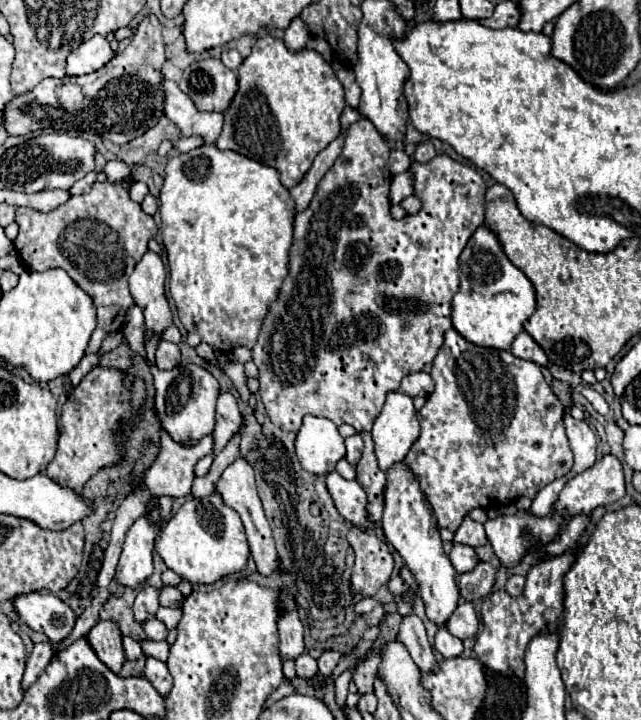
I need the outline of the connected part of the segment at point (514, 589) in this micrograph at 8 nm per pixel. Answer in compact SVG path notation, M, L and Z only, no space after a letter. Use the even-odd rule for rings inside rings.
M513 576L513 578L507 580L505 590L507 590L511 596L519 596L519 594L523 592L523 586L525 586L525 578L521 578L521 576Z

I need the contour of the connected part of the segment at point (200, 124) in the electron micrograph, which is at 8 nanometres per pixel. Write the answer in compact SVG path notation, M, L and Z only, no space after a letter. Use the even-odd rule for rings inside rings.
M161 80L165 100L163 112L165 116L179 126L183 136L201 136L205 144L215 144L223 130L223 114L217 112L197 112L195 104L185 96L179 86L171 80Z

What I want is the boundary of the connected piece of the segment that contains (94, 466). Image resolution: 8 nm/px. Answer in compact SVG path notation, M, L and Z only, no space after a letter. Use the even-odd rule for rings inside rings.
M93 368L79 386L69 394L61 412L61 432L57 443L57 454L45 468L45 476L53 482L71 488L81 494L85 482L95 476L103 466L117 462L115 428L121 418L131 410L129 400L139 406L145 398L145 386L141 380L129 380L125 374L113 368Z

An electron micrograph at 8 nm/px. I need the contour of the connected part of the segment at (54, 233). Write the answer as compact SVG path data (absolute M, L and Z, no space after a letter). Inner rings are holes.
M131 180L95 182L91 192L81 196L71 196L61 208L55 208L53 212L43 214L43 212L33 212L31 208L17 208L17 214L15 214L15 222L19 224L19 236L15 238L13 244L25 268L35 272L43 272L49 268L63 268L93 298L93 304L97 308L97 328L91 336L87 354L95 354L107 334L119 332L123 328L125 312L133 306L127 280L131 272L135 270L135 264L147 252L149 240L157 234L155 220L141 210L141 204L131 200L129 196L131 186L133 186Z

